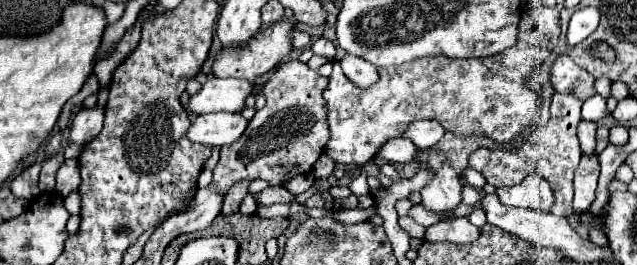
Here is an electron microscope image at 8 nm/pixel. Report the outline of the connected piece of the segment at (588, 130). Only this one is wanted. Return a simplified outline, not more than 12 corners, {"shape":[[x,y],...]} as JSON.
{"shape":[[581,119],[577,137],[585,155],[595,153],[597,121]]}

